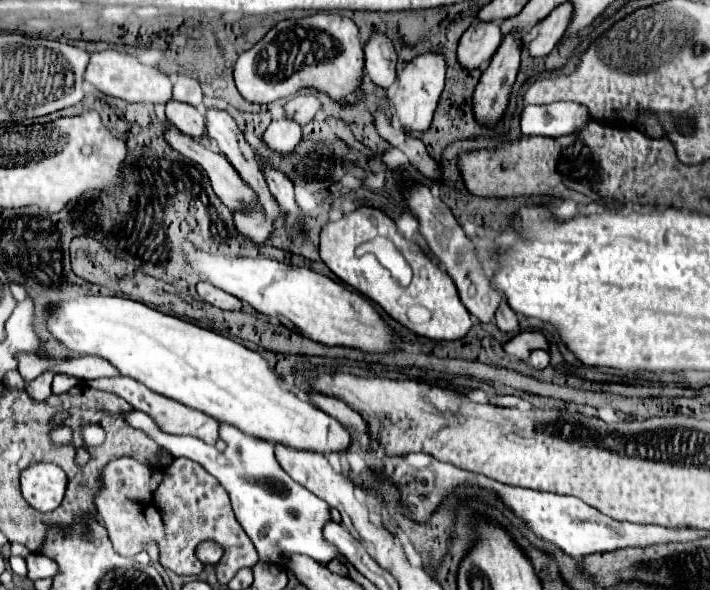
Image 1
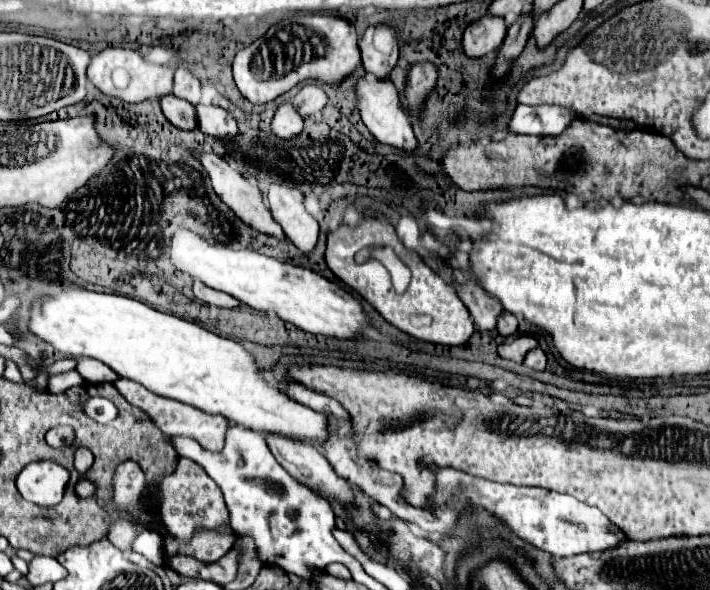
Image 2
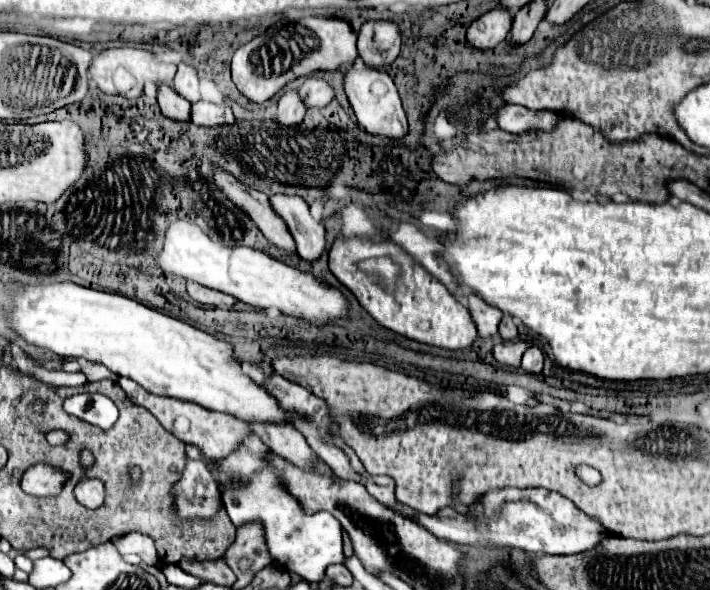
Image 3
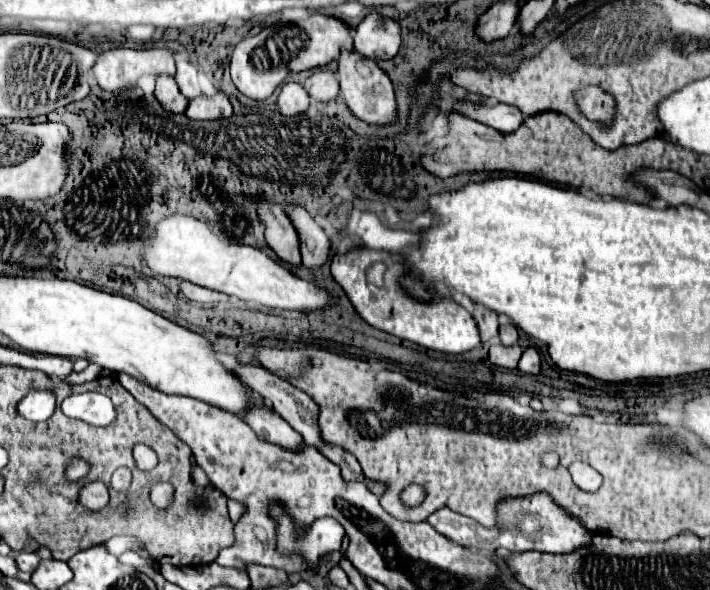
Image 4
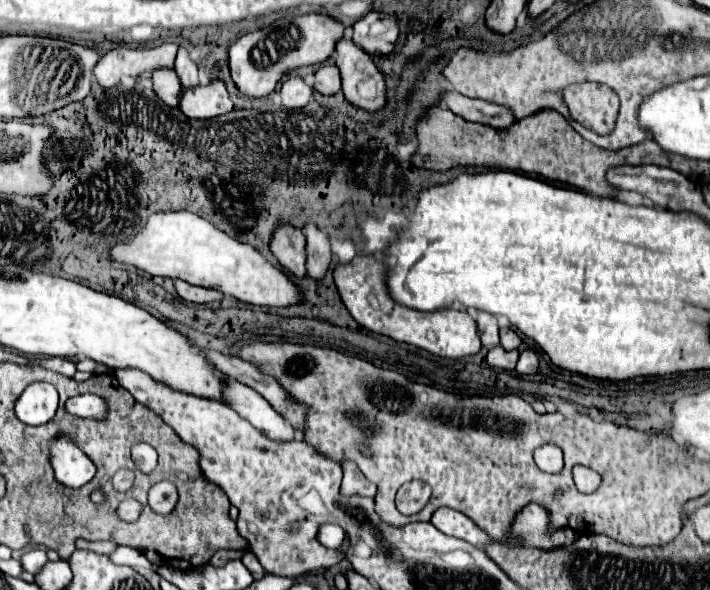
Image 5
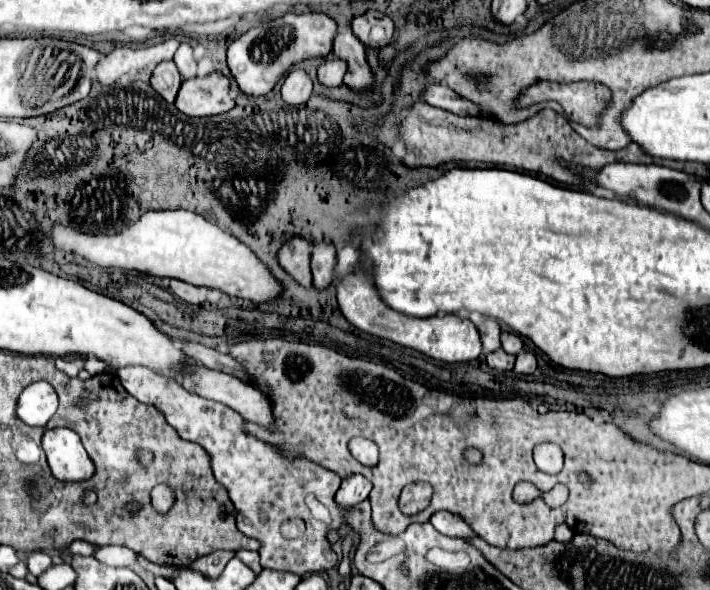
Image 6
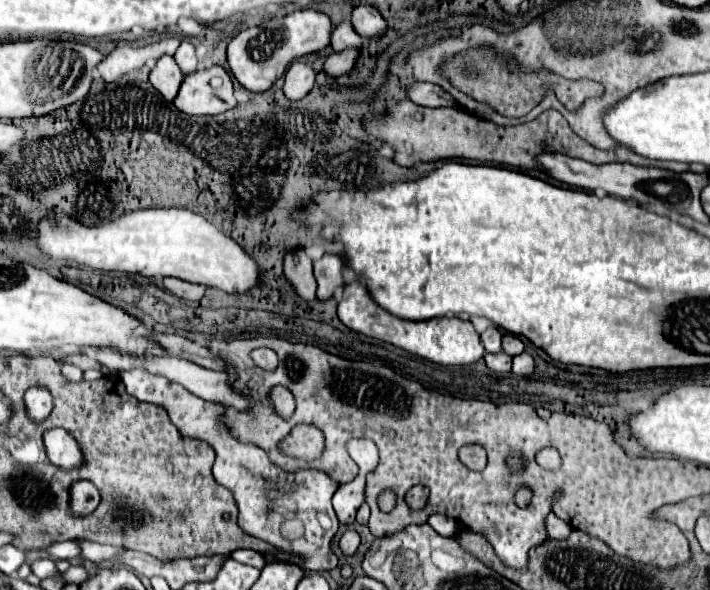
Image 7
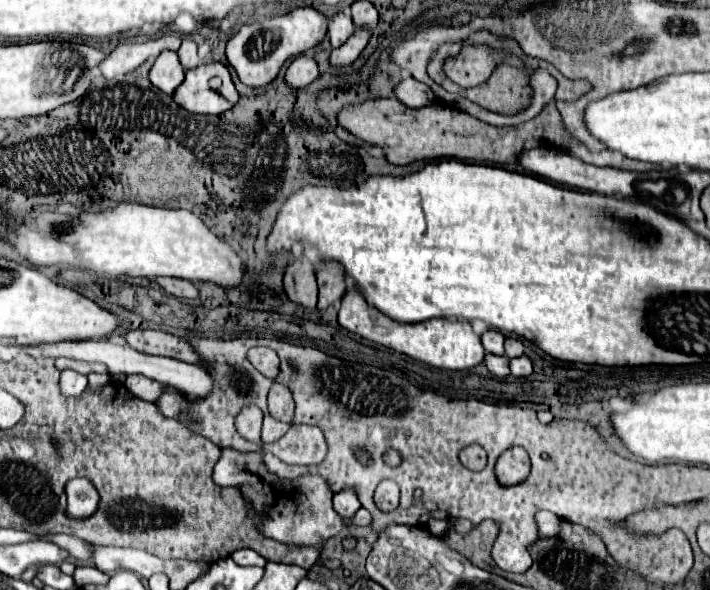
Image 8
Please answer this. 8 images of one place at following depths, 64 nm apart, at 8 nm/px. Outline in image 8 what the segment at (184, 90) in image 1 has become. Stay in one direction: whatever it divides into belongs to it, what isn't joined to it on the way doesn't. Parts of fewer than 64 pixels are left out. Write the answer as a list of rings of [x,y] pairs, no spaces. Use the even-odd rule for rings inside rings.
[[[188,36],[182,38],[182,46],[178,50],[178,56],[180,56],[180,62],[182,62],[184,70],[190,70],[190,68],[200,64],[198,54],[196,54],[196,42],[192,38],[188,38]]]

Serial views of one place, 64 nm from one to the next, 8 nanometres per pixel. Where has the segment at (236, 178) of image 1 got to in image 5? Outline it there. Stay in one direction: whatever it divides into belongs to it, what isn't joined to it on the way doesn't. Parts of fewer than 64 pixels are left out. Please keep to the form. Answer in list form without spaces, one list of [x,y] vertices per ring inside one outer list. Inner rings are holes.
[[[282,226],[272,240],[272,254],[282,268],[292,272],[296,278],[306,276],[306,236],[292,228]]]

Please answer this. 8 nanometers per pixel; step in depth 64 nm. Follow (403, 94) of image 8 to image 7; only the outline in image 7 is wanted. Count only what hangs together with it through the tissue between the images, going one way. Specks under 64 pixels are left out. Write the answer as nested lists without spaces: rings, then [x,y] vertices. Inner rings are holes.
[[[414,82],[412,86],[408,86],[408,100],[418,106],[456,106],[446,90],[428,82]]]

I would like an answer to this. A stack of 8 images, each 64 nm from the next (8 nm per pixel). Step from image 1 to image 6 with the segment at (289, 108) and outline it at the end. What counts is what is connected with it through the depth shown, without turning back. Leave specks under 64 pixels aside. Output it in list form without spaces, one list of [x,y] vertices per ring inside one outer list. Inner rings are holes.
[[[326,60],[322,66],[318,66],[318,80],[326,86],[340,86],[344,74],[348,72],[346,68],[346,60]]]

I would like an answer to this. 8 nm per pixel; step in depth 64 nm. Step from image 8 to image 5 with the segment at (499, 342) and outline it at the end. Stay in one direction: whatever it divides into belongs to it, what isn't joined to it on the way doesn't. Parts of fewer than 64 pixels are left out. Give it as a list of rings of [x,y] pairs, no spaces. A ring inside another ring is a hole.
[[[480,312],[478,314],[478,330],[480,330],[480,338],[482,338],[482,346],[484,348],[494,348],[498,346],[498,322],[496,316],[488,314],[488,312]]]

